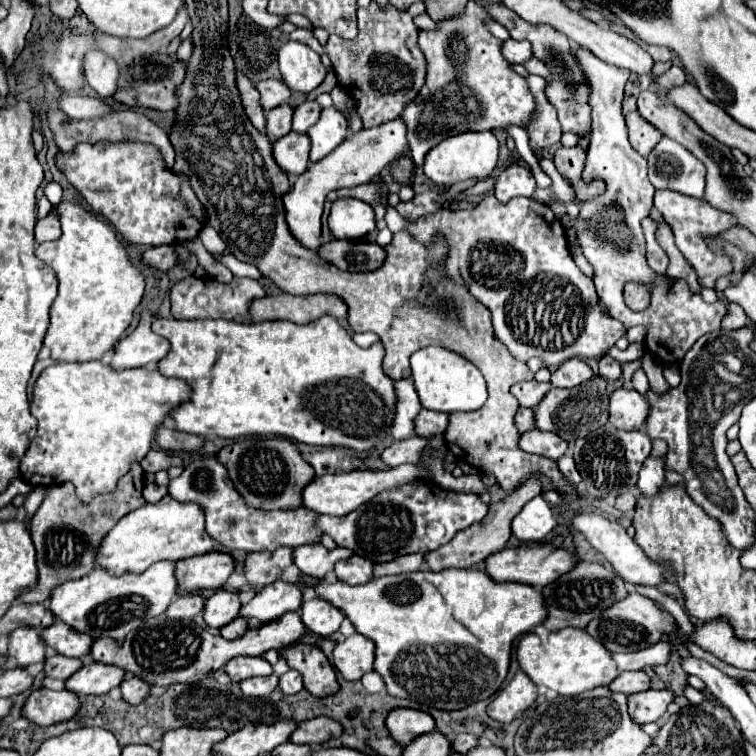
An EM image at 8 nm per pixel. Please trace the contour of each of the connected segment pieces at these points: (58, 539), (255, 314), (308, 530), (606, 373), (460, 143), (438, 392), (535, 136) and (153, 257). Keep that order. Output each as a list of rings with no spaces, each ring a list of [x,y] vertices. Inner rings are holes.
[[[134,466],[120,480],[120,486],[112,494],[100,494],[100,498],[92,500],[88,506],[76,500],[74,486],[70,482],[48,488],[44,502],[40,504],[40,508],[36,510],[30,522],[30,534],[38,554],[36,556],[38,574],[40,574],[38,586],[30,592],[20,594],[18,602],[30,602],[30,604],[46,602],[56,586],[90,574],[96,568],[96,554],[104,536],[116,526],[116,522],[122,516],[146,504],[142,496],[142,488],[144,488],[144,470],[140,466]]]
[[[278,294],[268,298],[258,298],[252,302],[250,310],[254,322],[266,320],[290,320],[294,324],[310,324],[320,316],[334,316],[344,320],[348,316],[346,302],[336,294],[312,294],[312,296],[292,296]]]
[[[216,458],[194,460],[190,466],[184,468],[184,472],[178,478],[170,482],[168,494],[182,502],[200,504],[206,514],[208,534],[214,536],[226,550],[246,550],[246,552],[270,550],[272,552],[282,544],[296,548],[308,542],[320,542],[322,536],[322,532],[314,526],[318,514],[306,508],[274,510],[274,512],[246,508],[244,500],[240,500],[240,494],[234,490],[224,464],[220,464]]]
[[[604,356],[600,358],[600,364],[598,364],[598,374],[608,378],[608,380],[618,380],[622,376],[622,366],[618,360],[614,360],[612,356]]]
[[[464,132],[456,134],[426,154],[424,174],[438,186],[452,186],[464,180],[486,180],[498,162],[498,140],[496,136],[486,132]]]
[[[428,346],[412,354],[410,358],[412,366],[412,380],[414,388],[420,396],[422,408],[428,410],[438,410],[438,412],[472,412],[484,406],[488,394],[486,394],[486,382],[480,370],[468,362],[464,356],[438,348],[438,346]]]
[[[528,76],[526,80],[528,80],[528,88],[536,102],[536,108],[526,126],[526,132],[530,136],[530,148],[536,152],[536,150],[554,146],[560,140],[562,130],[560,130],[560,122],[556,118],[556,108],[544,96],[546,80],[540,76]]]
[[[170,246],[148,248],[146,252],[142,252],[142,264],[150,266],[150,268],[156,268],[160,272],[168,272],[176,264],[174,248],[170,248]]]

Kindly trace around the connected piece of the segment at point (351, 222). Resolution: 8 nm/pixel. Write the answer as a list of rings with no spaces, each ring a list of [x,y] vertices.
[[[342,198],[332,204],[328,226],[338,240],[360,240],[376,230],[374,210],[370,204],[356,198]]]

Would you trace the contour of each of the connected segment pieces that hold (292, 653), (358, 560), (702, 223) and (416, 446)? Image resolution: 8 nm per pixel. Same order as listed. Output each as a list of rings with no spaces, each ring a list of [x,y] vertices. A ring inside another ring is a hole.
[[[292,644],[282,650],[282,658],[290,668],[302,674],[304,688],[308,688],[308,692],[312,692],[314,696],[324,698],[340,688],[334,666],[318,646]]]
[[[354,554],[348,560],[340,560],[336,564],[336,576],[338,580],[346,584],[366,584],[374,578],[374,562],[370,558],[362,558]]]
[[[656,190],[654,194],[654,206],[658,208],[658,212],[664,216],[664,220],[672,226],[672,232],[676,236],[676,246],[680,248],[680,252],[684,254],[684,258],[690,262],[690,266],[696,270],[698,274],[698,282],[706,288],[714,288],[714,282],[730,272],[730,262],[724,256],[714,256],[704,238],[706,236],[716,236],[726,228],[738,226],[736,218],[732,214],[724,214],[716,208],[712,208],[704,198],[692,198],[674,190]]]
[[[414,436],[414,438],[406,438],[404,442],[398,442],[390,448],[386,448],[382,452],[382,462],[386,466],[400,466],[400,464],[420,464],[422,462],[422,452],[426,448],[426,438]]]

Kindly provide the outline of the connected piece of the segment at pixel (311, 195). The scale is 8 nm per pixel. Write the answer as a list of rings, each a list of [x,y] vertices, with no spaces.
[[[402,118],[384,122],[382,126],[376,126],[372,130],[360,130],[352,136],[348,136],[328,158],[322,158],[320,162],[312,162],[304,174],[298,176],[294,186],[282,196],[286,206],[286,222],[292,232],[292,236],[306,248],[316,250],[320,246],[320,232],[322,232],[322,212],[324,212],[324,200],[326,194],[344,186],[360,186],[370,182],[372,176],[378,176],[382,168],[386,168],[396,156],[408,154],[406,144],[406,130]]]

